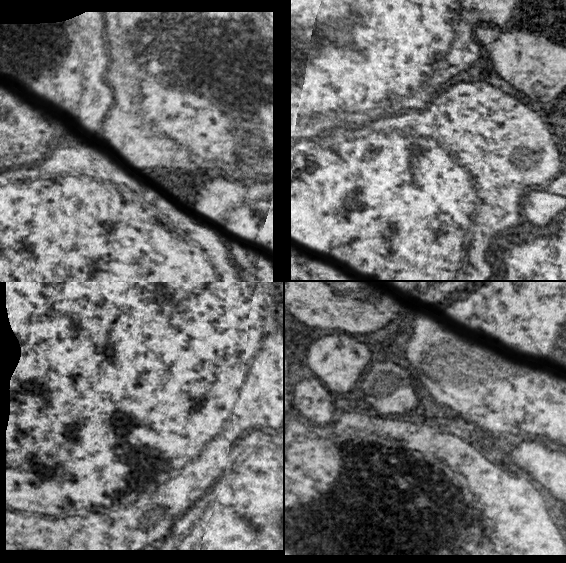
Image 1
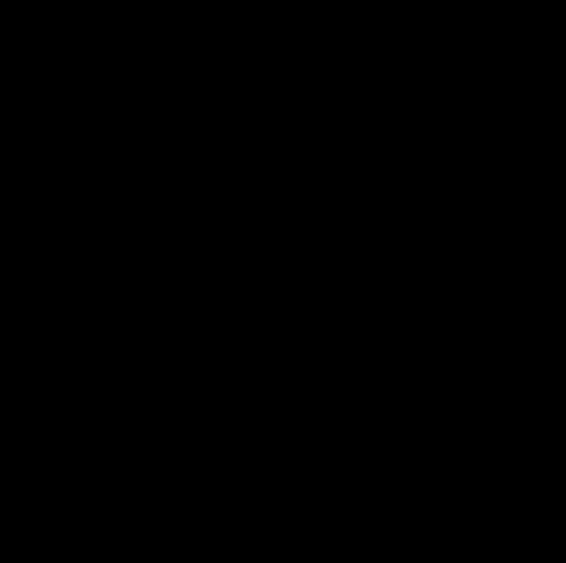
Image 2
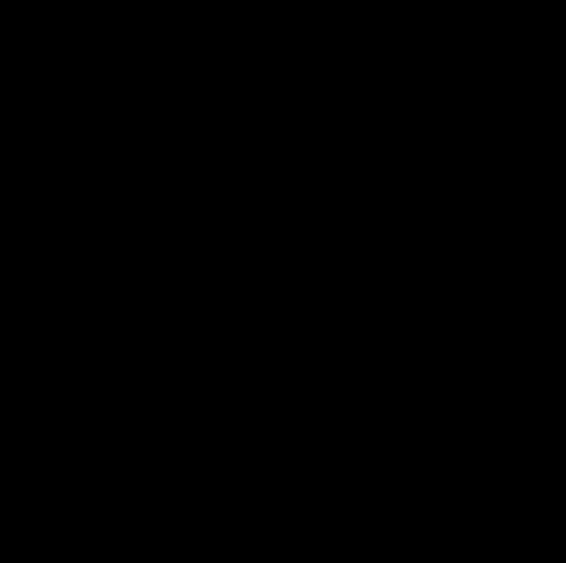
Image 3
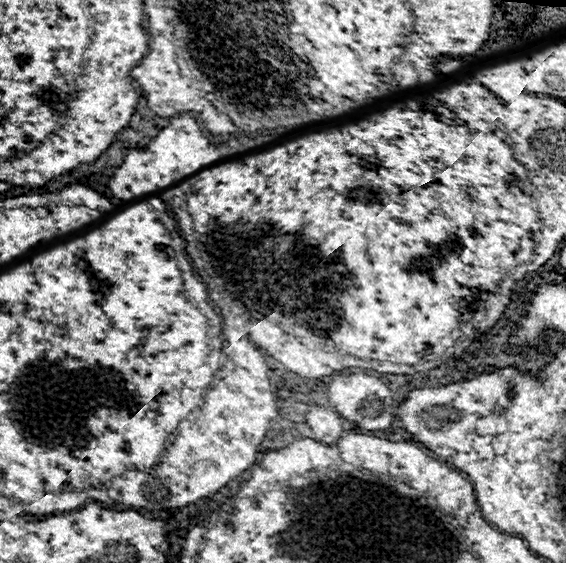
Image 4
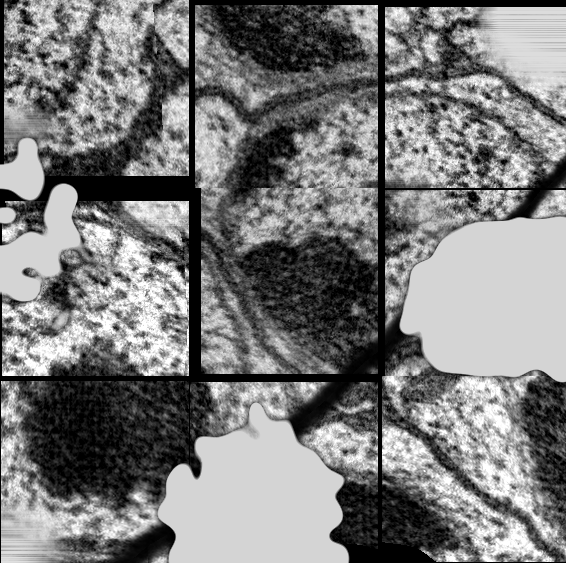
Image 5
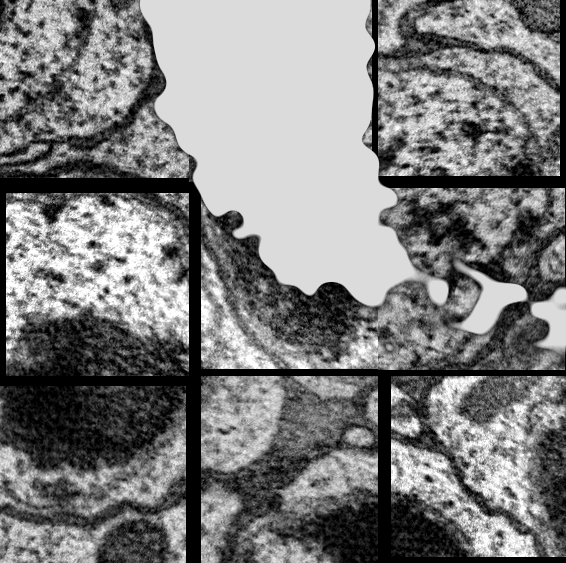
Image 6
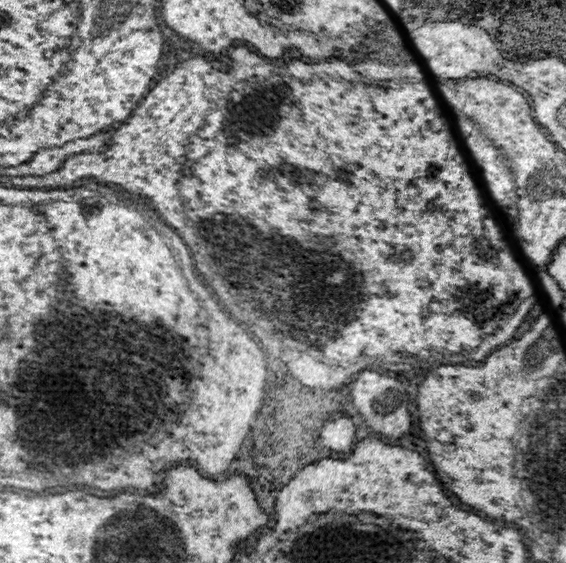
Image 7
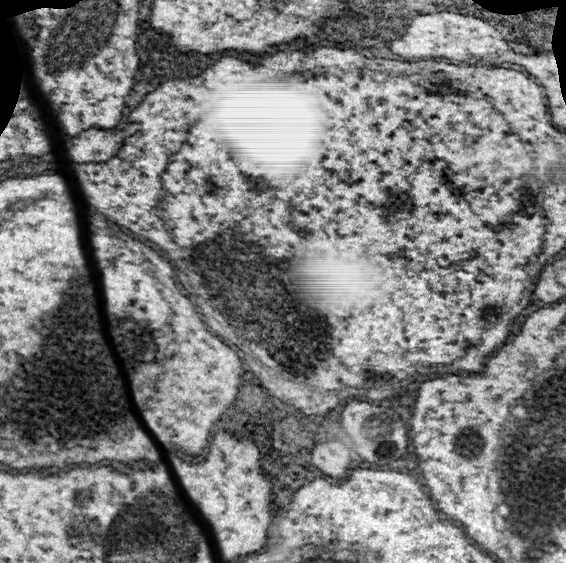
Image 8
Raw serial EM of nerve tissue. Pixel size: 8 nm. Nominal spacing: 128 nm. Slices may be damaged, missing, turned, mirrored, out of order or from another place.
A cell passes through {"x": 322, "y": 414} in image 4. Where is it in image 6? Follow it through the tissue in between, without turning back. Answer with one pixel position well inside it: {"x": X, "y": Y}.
{"x": 358, "y": 436}

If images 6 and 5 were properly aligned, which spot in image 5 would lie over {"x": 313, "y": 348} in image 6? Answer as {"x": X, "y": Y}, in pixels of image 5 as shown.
{"x": 328, "y": 363}

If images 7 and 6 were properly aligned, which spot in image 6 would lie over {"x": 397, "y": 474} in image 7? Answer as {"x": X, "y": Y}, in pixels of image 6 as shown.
{"x": 427, "y": 475}

